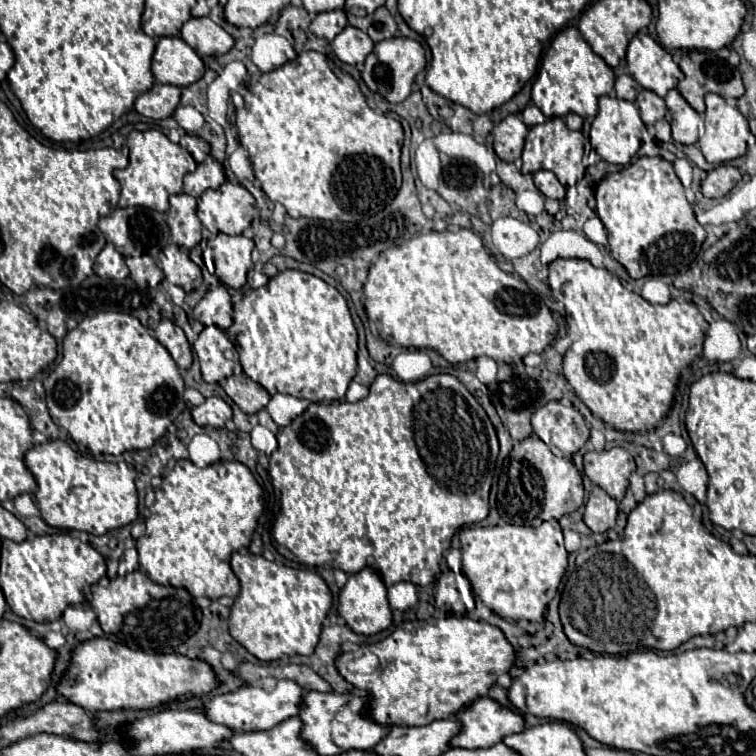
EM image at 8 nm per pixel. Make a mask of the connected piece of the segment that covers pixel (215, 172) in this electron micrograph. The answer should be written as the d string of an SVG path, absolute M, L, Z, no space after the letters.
M207 156L197 166L195 172L191 172L191 174L185 176L185 180L183 180L183 192L189 194L189 196L193 196L193 198L199 198L205 190L209 190L209 188L215 190L223 182L225 182L225 170L223 170L223 166L215 158Z

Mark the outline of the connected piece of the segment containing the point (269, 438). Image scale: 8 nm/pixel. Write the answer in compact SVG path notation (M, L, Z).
M255 426L251 430L251 442L265 456L271 456L271 452L277 450L277 438L275 438L275 434L269 432L265 426Z

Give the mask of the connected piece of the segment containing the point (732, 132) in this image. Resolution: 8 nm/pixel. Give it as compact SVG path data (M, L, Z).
M707 94L705 102L705 134L697 142L705 160L721 164L743 156L751 134L747 118L717 94Z

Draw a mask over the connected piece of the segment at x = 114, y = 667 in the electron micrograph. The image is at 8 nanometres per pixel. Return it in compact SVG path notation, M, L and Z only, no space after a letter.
M91 638L71 650L71 664L59 684L59 694L87 712L149 710L185 696L209 694L215 686L215 672L203 660L193 662L183 654L147 654L109 638Z

